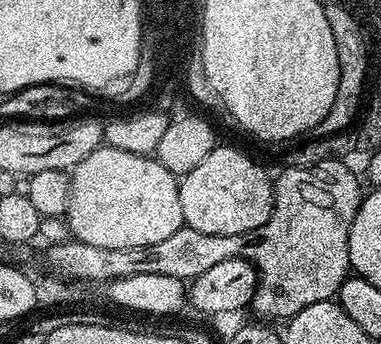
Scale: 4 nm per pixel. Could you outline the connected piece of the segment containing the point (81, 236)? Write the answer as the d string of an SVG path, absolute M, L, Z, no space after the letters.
M101 146L71 169L70 179L72 189L66 213L68 228L75 239L90 246L102 246L109 252L130 246L154 246L154 242L163 242L174 234L174 230L185 227L177 177L152 156L139 156L126 150Z

